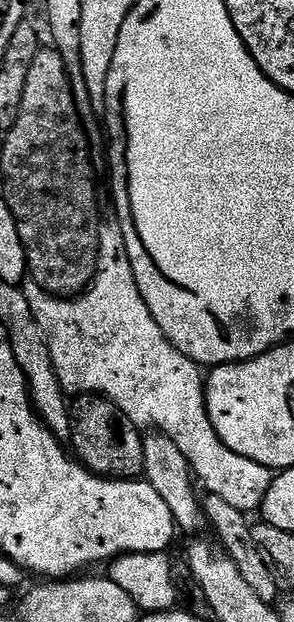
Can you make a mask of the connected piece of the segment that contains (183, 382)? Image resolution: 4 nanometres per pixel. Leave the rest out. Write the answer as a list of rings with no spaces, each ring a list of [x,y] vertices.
[[[115,216],[105,217],[101,221],[100,255],[96,269],[98,273],[92,279],[91,286],[75,298],[56,298],[31,280],[25,281],[22,286],[30,304],[30,312],[48,340],[50,360],[54,360],[54,372],[58,372],[62,388],[70,396],[109,398],[134,425],[141,428],[152,426],[148,428],[170,436],[170,440],[178,444],[178,452],[186,456],[193,475],[199,481],[200,478],[204,481],[208,494],[228,501],[233,508],[245,512],[259,511],[272,484],[273,471],[254,460],[246,460],[246,456],[238,456],[238,452],[230,452],[230,448],[222,444],[218,432],[214,432],[214,424],[210,424],[208,415],[205,375],[201,367],[191,362],[182,352],[178,352],[174,344],[170,344],[162,328],[158,328],[153,320],[150,308],[146,308],[146,300],[142,300],[142,292],[138,292],[134,268],[126,252],[122,224]]]

